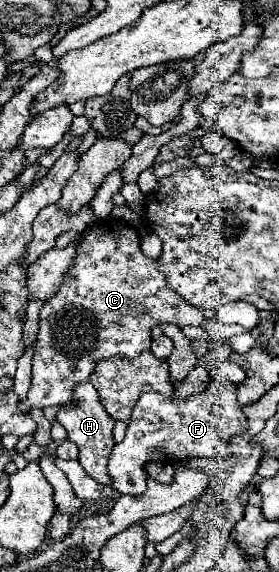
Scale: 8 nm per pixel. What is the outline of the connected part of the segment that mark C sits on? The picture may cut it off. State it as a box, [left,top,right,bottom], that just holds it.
[18,219,260,413]

